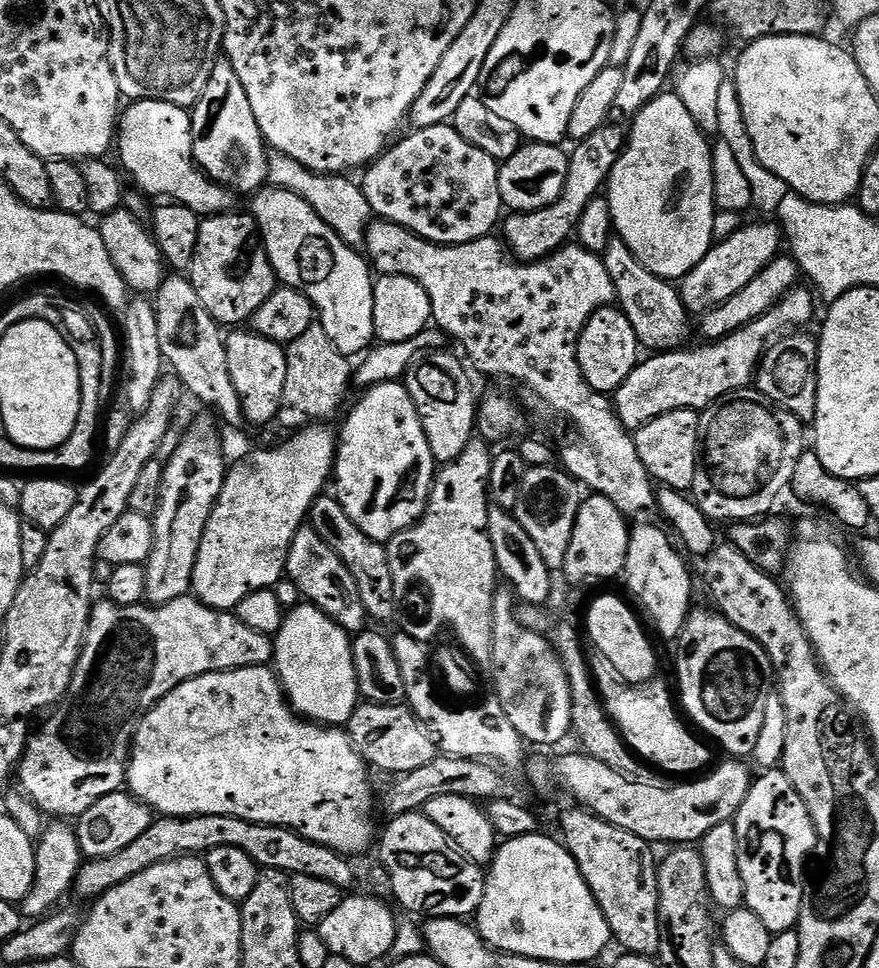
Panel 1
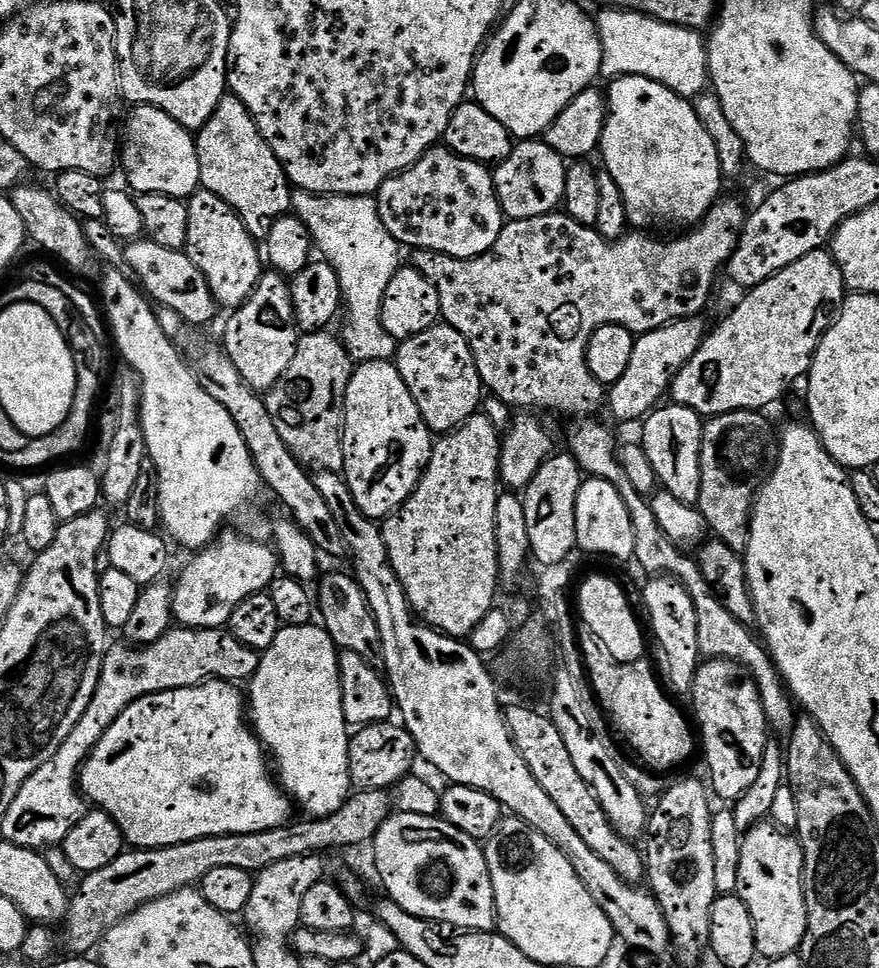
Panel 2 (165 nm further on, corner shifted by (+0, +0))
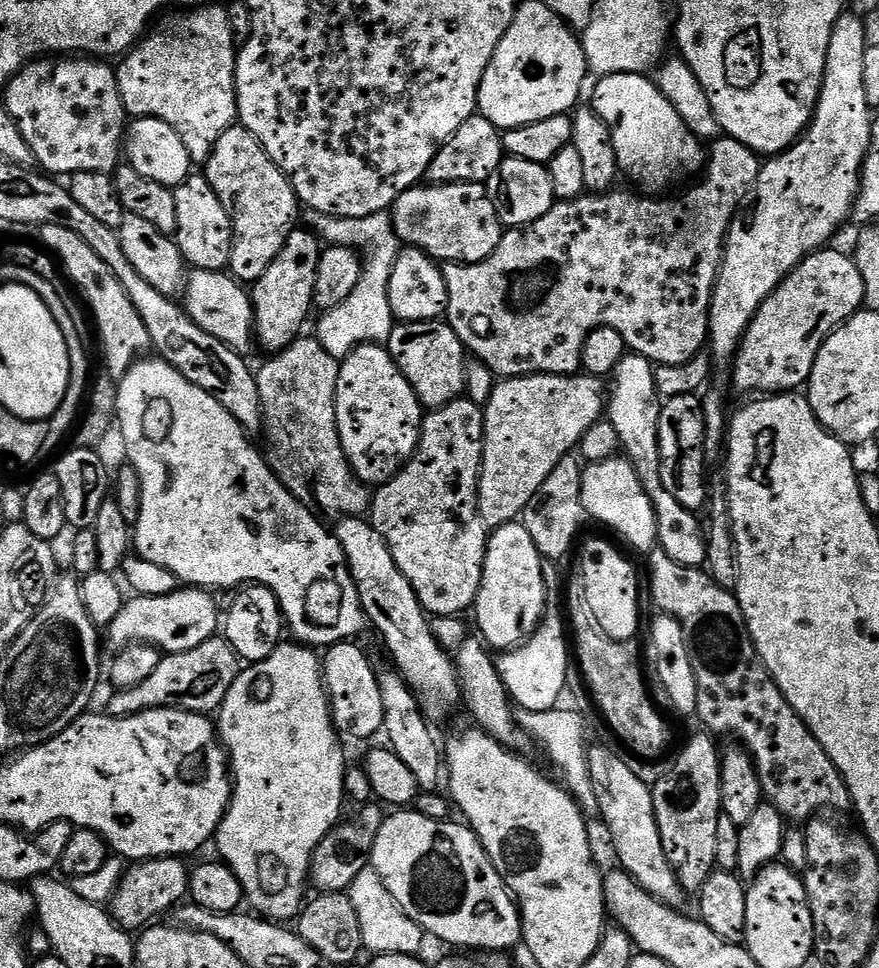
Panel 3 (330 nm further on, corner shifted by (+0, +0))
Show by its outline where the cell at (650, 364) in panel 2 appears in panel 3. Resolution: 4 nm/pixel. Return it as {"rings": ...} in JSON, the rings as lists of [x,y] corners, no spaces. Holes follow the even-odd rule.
{"rings":[[[514,376],[499,381],[484,409],[484,457],[480,463],[480,519],[489,529],[519,521],[524,507],[550,478],[550,470],[579,445],[586,430],[606,412],[606,384],[601,377]]]}

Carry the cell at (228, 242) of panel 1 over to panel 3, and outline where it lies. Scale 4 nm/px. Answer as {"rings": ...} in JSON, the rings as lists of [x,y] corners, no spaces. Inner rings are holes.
{"rings":[[[189,174],[174,190],[174,206],[178,206],[178,226],[174,237],[185,265],[193,269],[222,272],[228,268],[232,253],[232,223],[226,206],[218,198],[207,175]]]}

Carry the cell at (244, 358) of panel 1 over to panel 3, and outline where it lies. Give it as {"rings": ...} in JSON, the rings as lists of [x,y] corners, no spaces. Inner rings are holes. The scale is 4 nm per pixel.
{"rings":[[[297,226],[286,238],[286,246],[282,246],[278,258],[266,266],[266,274],[262,274],[262,278],[251,285],[254,336],[259,347],[261,344],[268,354],[286,350],[305,331],[304,323],[307,322],[308,315],[314,312],[312,295],[321,251],[320,237],[307,227]]]}

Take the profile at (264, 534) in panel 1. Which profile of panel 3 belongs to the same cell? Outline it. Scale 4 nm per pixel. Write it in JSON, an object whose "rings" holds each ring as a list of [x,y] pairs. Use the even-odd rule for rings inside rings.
{"rings":[[[191,586],[177,587],[165,596],[133,595],[125,599],[122,610],[118,610],[118,616],[108,625],[106,635],[116,650],[127,644],[152,644],[164,654],[194,650],[194,646],[202,646],[202,642],[213,639],[218,632],[218,612],[216,616],[212,596],[211,591]]]}

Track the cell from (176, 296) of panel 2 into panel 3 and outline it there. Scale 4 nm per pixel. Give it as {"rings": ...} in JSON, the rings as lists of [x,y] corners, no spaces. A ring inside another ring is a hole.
{"rings":[[[201,268],[189,271],[182,289],[182,307],[195,324],[202,326],[206,334],[214,334],[218,342],[234,351],[248,354],[254,348],[254,317],[249,289],[227,271],[215,272]]]}

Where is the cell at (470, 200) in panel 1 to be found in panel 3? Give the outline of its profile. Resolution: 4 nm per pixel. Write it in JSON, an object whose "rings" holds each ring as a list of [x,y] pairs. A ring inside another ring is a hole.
{"rings":[[[483,184],[413,186],[397,198],[390,215],[401,245],[421,248],[437,262],[477,264],[494,251],[502,235],[494,202]]]}

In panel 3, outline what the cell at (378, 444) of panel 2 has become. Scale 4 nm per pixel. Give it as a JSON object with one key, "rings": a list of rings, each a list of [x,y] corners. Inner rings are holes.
{"rings":[[[363,344],[342,361],[336,387],[336,421],[342,450],[366,486],[388,483],[416,453],[422,405],[387,347]]]}

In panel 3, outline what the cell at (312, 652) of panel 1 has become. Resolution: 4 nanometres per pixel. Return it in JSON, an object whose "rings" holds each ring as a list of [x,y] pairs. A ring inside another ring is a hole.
{"rings":[[[282,642],[266,658],[257,664],[248,664],[238,675],[236,681],[230,686],[226,698],[221,702],[218,709],[218,717],[214,727],[218,733],[218,739],[227,755],[230,765],[230,779],[232,781],[232,798],[228,801],[228,808],[224,812],[224,821],[216,828],[214,845],[220,851],[219,859],[227,864],[229,870],[236,876],[240,883],[240,890],[247,907],[255,915],[273,922],[288,922],[299,913],[305,903],[304,887],[307,889],[310,884],[310,873],[312,871],[312,851],[319,846],[322,838],[331,828],[335,828],[342,819],[346,797],[344,794],[344,752],[340,749],[341,733],[337,732],[336,725],[332,722],[332,708],[328,704],[328,692],[324,688],[324,673],[322,671],[322,660],[311,647],[299,642]]]}

